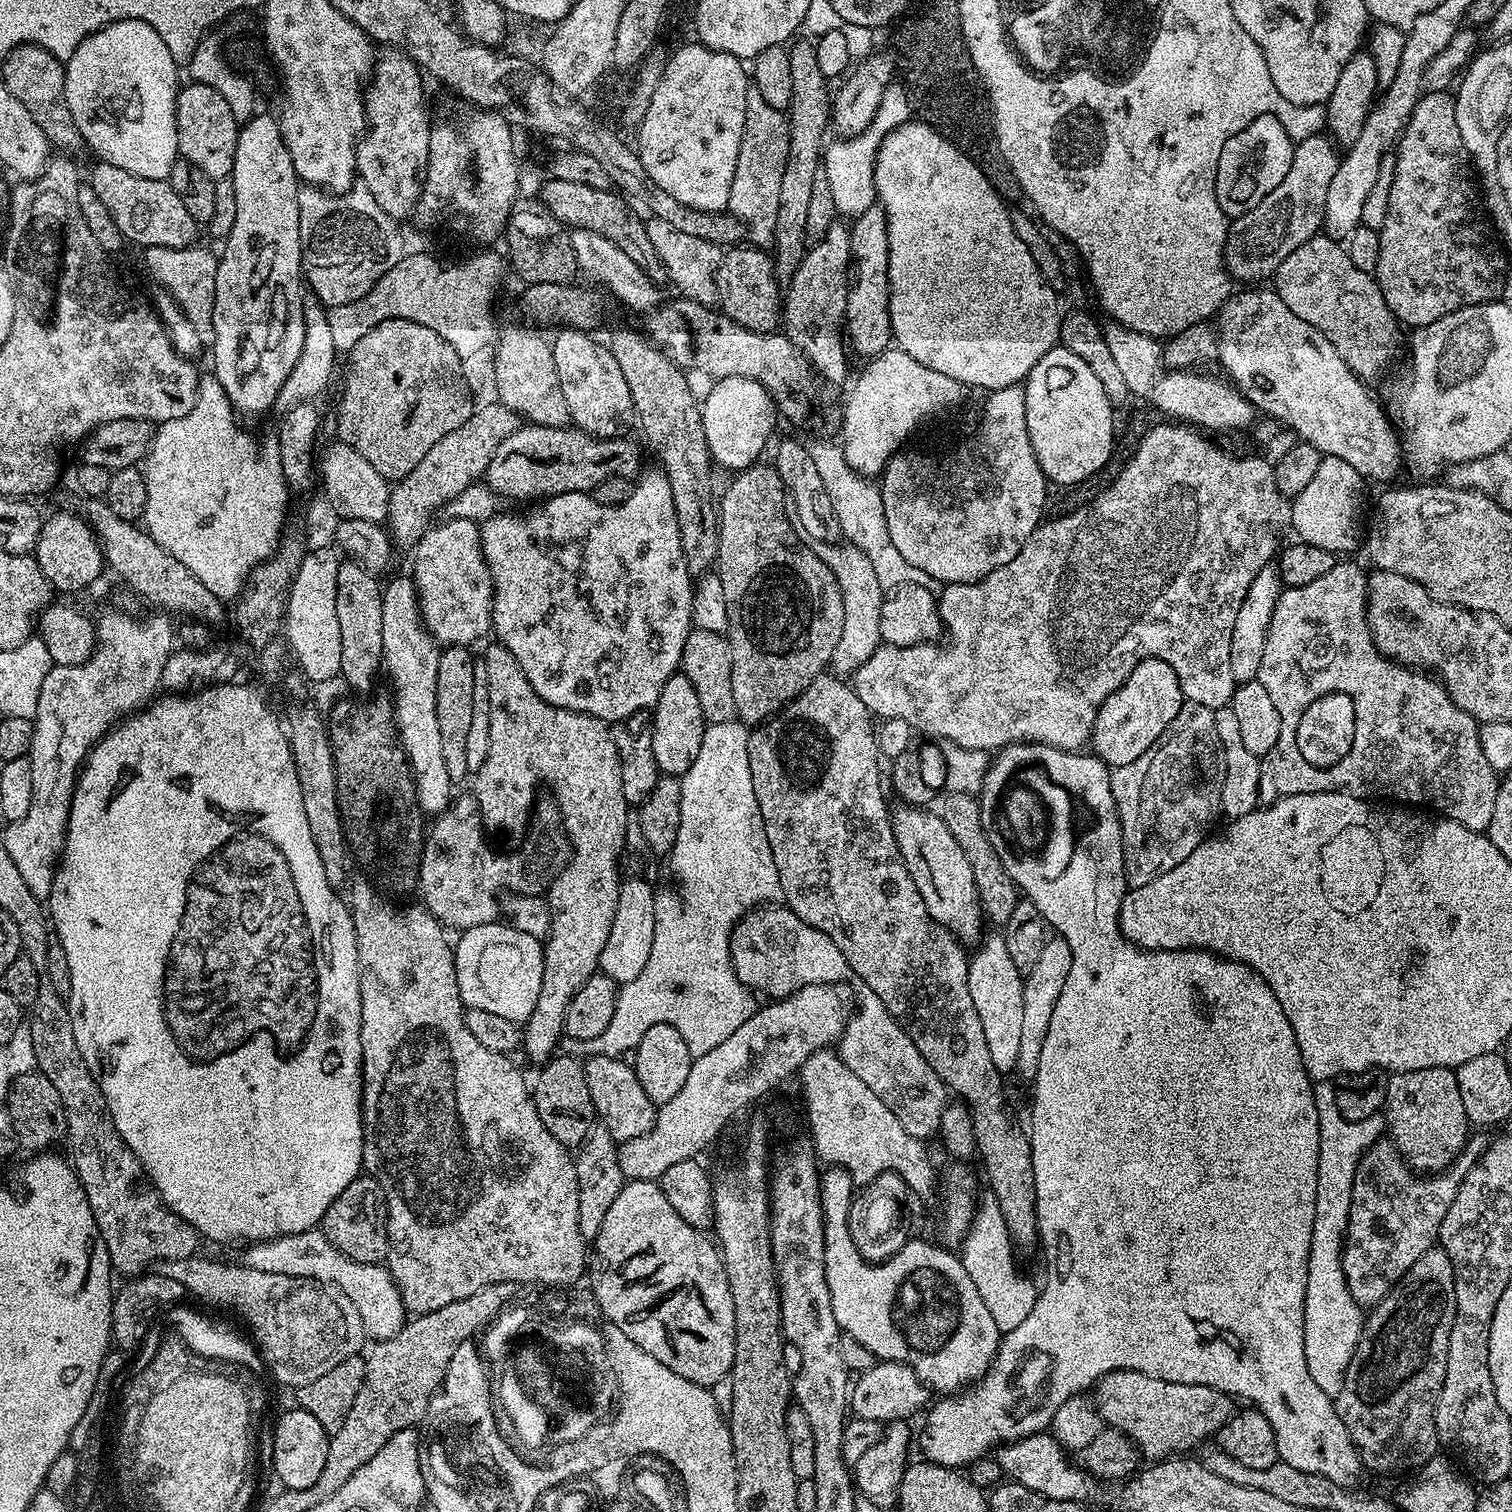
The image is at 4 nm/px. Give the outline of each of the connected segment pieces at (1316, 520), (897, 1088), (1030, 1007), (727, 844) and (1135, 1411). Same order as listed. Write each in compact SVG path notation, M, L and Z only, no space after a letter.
M1321 457L1313 480L1291 501L1290 526L1293 533L1298 534L1297 539L1301 543L1337 554L1350 554L1348 552L1356 549L1359 544L1361 547L1364 538L1364 487L1366 482L1354 466L1342 458Z
M864 988L861 993L858 996L860 1009L851 1013L838 1041L840 1060L847 1068L854 1070L854 1074L858 1074L858 1078L862 1078L862 1082L866 1082L866 1086L870 1086L870 1090L874 1090L874 1094L878 1094L878 1098L882 1098L882 1102L890 1106L890 1110L894 1110L894 1118L902 1122L902 1130L906 1130L906 1134L921 1142L927 1141L927 1136L939 1129L944 1107L950 1103L949 1089L938 1078L938 1074L930 1070L930 1062L926 1062L926 1058L918 1054L918 1046L914 1046L907 1030L893 1018L886 1006L882 1006L882 998L878 998L878 994L874 994L874 990L869 988Z
M1056 934L1045 939L1038 963L1035 964L1034 970L1030 970L1024 976L1022 1031L1015 1071L1021 1072L1028 1078L1035 1077L1038 1070L1038 1058L1042 1058L1042 1045L1046 1043L1046 1034L1050 1031L1050 1018L1054 1015L1054 1005L1062 995L1062 986L1066 986L1066 978L1070 974L1071 965L1070 946L1064 941L1063 936Z
M731 720L708 724L705 727L702 734L702 747L698 749L698 758L694 758L694 766L690 766L688 773L681 779L684 813L682 814L682 822L678 826L678 838L674 842L670 853L672 872L676 875L677 882L680 883L680 900L676 896L668 896L665 900L663 897L662 902L657 903L656 913L654 914L654 942L650 945L650 958L646 961L642 974L638 974L638 978L634 978L634 982L623 985L617 991L616 1009L614 1010L614 1018L610 1018L610 1026L606 1026L606 1030L602 1030L602 1034L598 1034L596 1040L583 1041L582 1048L585 1048L585 1053L611 1056L613 1058L627 1057L638 1046L642 1034L646 1034L646 1030L650 1030L650 1026L669 1024L674 1026L674 1030L678 1030L678 1034L682 1034L682 1038L686 1042L686 1050L690 1050L690 1054L695 1058L707 1054L709 1050L714 1050L714 1046L726 1042L726 1038L730 1038L730 1034L734 1034L734 1030L738 1030L738 1026L742 1026L742 1022L746 1022L746 1018L750 1018L756 1012L758 1001L755 998L757 999L757 997L753 995L747 984L742 983L736 977L736 971L732 968L730 938L732 937L733 928L741 918L761 906L768 906L779 901L781 894L780 883L778 882L778 866L774 866L774 854L770 854L770 842L766 842L762 810L758 810L758 798L754 794L754 782L750 782L748 738L743 727L740 727L741 729L732 727L736 726Z
M1114 1370L1113 1372L1106 1373L1105 1376L1097 1380L1094 1385L1094 1391L1096 1391L1096 1397L1094 1397L1094 1403L1098 1411L1100 1411L1100 1419L1109 1428L1116 1428L1119 1432L1124 1432L1136 1443L1137 1448L1140 1449L1140 1455L1145 1461L1159 1462L1175 1457L1177 1454L1188 1454L1192 1447L1195 1446L1199 1440L1215 1437L1220 1428L1229 1416L1233 1415L1234 1407L1232 1408L1233 1397L1226 1392L1219 1392L1214 1390L1210 1386L1198 1386L1197 1384L1183 1384L1182 1382L1162 1382L1162 1378L1150 1378L1150 1374L1138 1374L1134 1370Z

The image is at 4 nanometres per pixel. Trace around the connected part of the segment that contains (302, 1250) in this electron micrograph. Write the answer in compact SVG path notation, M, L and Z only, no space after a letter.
M319 1227L298 1234L286 1234L273 1240L262 1240L247 1245L242 1264L254 1270L271 1274L297 1276L317 1280L340 1291L361 1314L365 1333L373 1341L388 1340L406 1323L406 1309L396 1283L383 1263L367 1264L346 1258L342 1250L334 1247Z

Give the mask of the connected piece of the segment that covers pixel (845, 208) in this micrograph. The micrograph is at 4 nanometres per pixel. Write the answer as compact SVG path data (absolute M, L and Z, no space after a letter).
M893 82L888 85L880 103L879 110L871 120L869 128L864 134L838 138L837 141L827 143L822 152L822 170L829 183L830 194L833 195L834 206L839 215L855 218L872 208L876 202L876 187L873 186L873 170L876 155L888 134L901 125L909 123L912 111L906 98L904 85Z

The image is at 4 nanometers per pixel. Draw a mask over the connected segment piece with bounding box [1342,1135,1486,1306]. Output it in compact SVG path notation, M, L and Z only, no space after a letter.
M1473 1135L1456 1161L1435 1174L1414 1174L1388 1138L1377 1140L1364 1151L1354 1174L1342 1258L1346 1286L1359 1305L1380 1304L1406 1270L1439 1241L1442 1218L1446 1218L1464 1175L1476 1165L1485 1147L1486 1140Z

